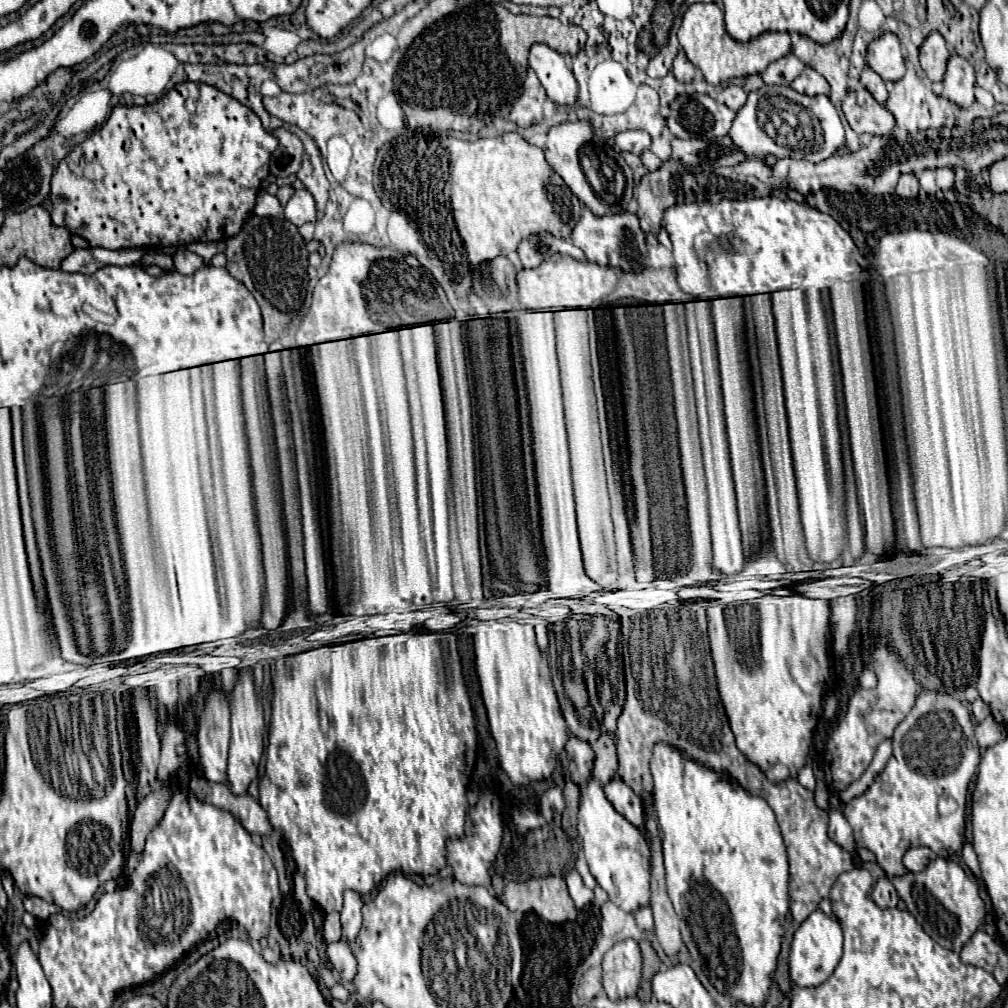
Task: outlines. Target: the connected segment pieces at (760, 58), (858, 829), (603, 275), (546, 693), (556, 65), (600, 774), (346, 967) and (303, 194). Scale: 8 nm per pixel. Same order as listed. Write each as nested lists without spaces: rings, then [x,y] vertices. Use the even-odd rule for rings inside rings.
[[[694,3],[682,17],[678,29],[678,41],[684,49],[688,61],[702,71],[704,79],[712,85],[726,83],[732,77],[760,75],[772,61],[782,59],[790,53],[790,35],[788,33],[764,33],[748,43],[734,41],[724,29],[724,13],[716,3]]]
[[[922,691],[892,739],[894,753],[884,771],[868,791],[844,805],[856,845],[870,849],[888,877],[908,873],[902,855],[912,845],[930,847],[944,859],[962,849],[968,783],[980,763],[970,711],[948,693]]]
[[[552,255],[536,269],[520,269],[518,299],[524,309],[532,311],[558,311],[558,309],[594,309],[602,299],[616,289],[616,273],[610,267],[600,267],[590,261],[576,261],[568,255]]]
[[[478,621],[466,626],[474,641],[476,673],[480,681],[480,693],[486,705],[490,733],[496,741],[498,763],[514,785],[530,784],[530,779],[544,781],[551,777],[558,755],[564,749],[564,739],[568,739],[568,727],[562,717],[556,691],[552,685],[548,657],[540,647],[536,647],[536,635],[532,625],[522,625],[516,621]]]
[[[532,45],[530,49],[530,67],[536,71],[540,83],[544,85],[548,99],[558,105],[572,107],[578,99],[578,81],[574,79],[572,69],[566,65],[564,57],[550,49],[548,45]]]
[[[604,733],[604,735],[592,745],[592,749],[594,749],[594,753],[596,753],[592,777],[600,779],[602,785],[606,785],[606,783],[616,775],[616,769],[618,769],[614,735],[612,735],[612,733]]]
[[[336,941],[336,943],[330,943],[328,949],[328,959],[332,963],[332,967],[340,973],[342,981],[352,981],[356,977],[356,959],[350,951],[350,945],[348,941]]]
[[[298,189],[292,199],[288,201],[288,205],[284,207],[284,215],[290,223],[294,223],[296,227],[304,225],[304,223],[314,223],[316,221],[316,207],[314,207],[314,199],[310,195],[308,189]]]

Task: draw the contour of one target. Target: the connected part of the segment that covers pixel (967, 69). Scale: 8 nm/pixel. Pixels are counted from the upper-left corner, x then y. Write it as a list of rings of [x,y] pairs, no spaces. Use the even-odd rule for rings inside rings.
[[[950,55],[944,75],[944,93],[948,101],[958,107],[970,107],[974,103],[974,67],[960,55]]]

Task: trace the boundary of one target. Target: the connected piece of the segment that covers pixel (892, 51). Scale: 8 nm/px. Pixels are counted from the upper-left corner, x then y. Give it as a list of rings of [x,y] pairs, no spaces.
[[[884,33],[868,45],[866,61],[884,81],[898,81],[906,73],[900,41],[892,33]]]

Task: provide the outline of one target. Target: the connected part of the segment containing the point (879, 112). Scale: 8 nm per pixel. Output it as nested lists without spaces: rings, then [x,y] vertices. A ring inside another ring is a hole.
[[[862,87],[848,91],[842,101],[842,111],[856,133],[870,133],[870,135],[884,135],[888,137],[896,125],[894,115]]]

